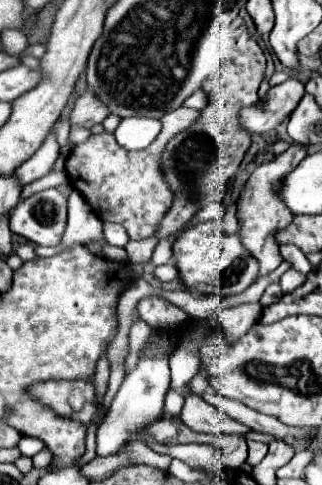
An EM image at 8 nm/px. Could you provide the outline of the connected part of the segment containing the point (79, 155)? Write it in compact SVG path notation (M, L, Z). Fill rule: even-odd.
M181 106L161 118L161 132L155 138L151 146L139 152L125 152L115 140L113 134L101 132L95 136L89 136L87 142L77 144L73 152L69 154L65 168L69 174L69 180L75 190L83 194L83 198L89 202L93 212L103 222L115 222L121 224L131 240L143 240L153 236L157 224L161 222L163 214L169 210L173 202L173 194L163 180L163 174L159 172L159 158L165 150L165 144L179 134L181 130L189 128L199 118L199 110L191 110L187 106Z

